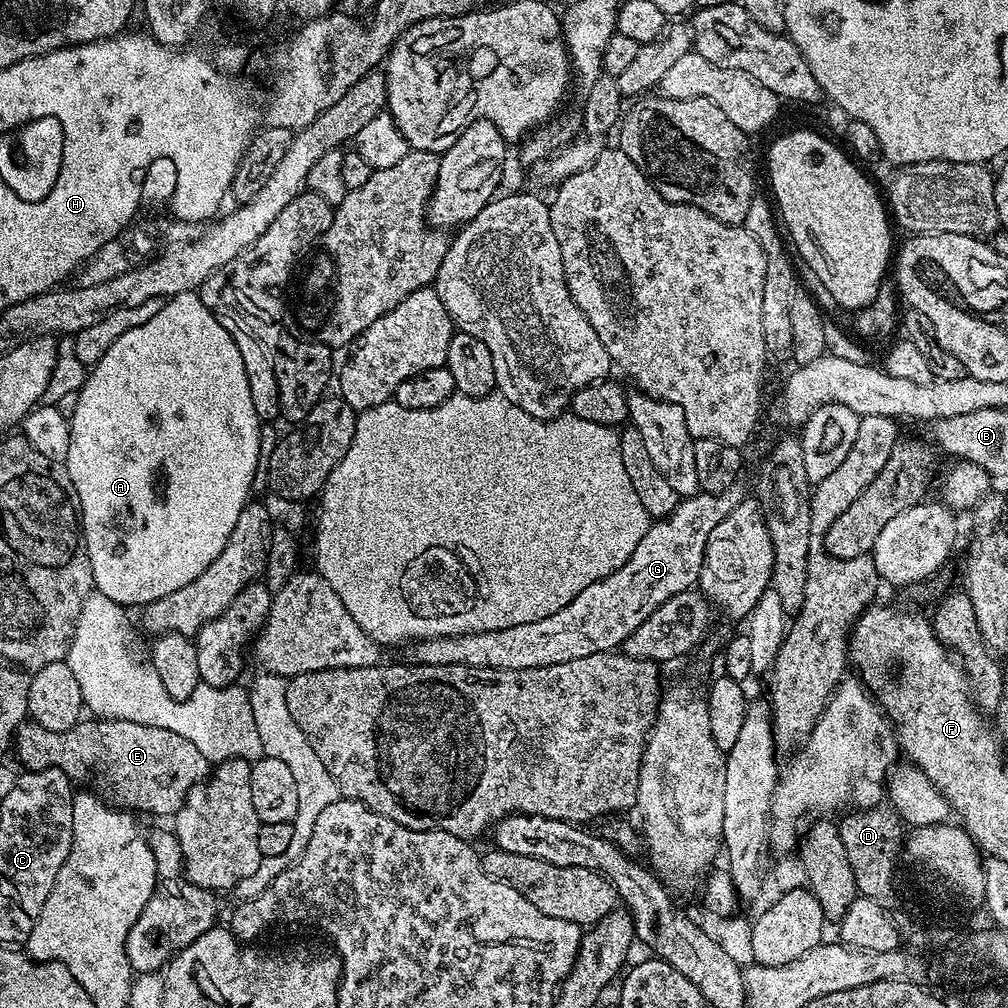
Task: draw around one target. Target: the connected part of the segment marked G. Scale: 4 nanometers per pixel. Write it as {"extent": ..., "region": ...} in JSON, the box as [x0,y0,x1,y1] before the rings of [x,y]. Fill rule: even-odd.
{"extent":[411,486,742,670],"region":[[[731,486],[723,492],[701,490],[695,496],[683,497],[670,515],[649,525],[622,567],[586,586],[574,602],[562,606],[555,614],[546,614],[546,618],[538,618],[538,622],[522,622],[522,626],[510,626],[506,630],[413,640],[411,663],[526,670],[619,649],[654,610],[660,609],[674,594],[689,591],[699,581],[711,531],[742,499],[737,488]]]}

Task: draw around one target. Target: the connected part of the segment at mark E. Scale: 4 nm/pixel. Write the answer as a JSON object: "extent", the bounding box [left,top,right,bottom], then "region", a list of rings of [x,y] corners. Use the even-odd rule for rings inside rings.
{"extent":[14,718,210,818],"region":[[[84,718],[65,732],[46,730],[46,726],[25,722],[16,729],[14,752],[20,755],[25,769],[57,768],[65,772],[74,782],[90,779],[92,771],[96,768],[100,777],[97,778],[95,787],[113,805],[123,806],[137,813],[153,812],[156,816],[168,816],[168,818],[175,817],[176,811],[184,805],[189,790],[195,784],[201,783],[210,772],[210,761],[202,754],[202,750],[198,750],[194,742],[182,738],[182,734],[174,734],[174,730],[162,730],[158,726],[142,726],[142,722],[126,722],[125,720]]]}

